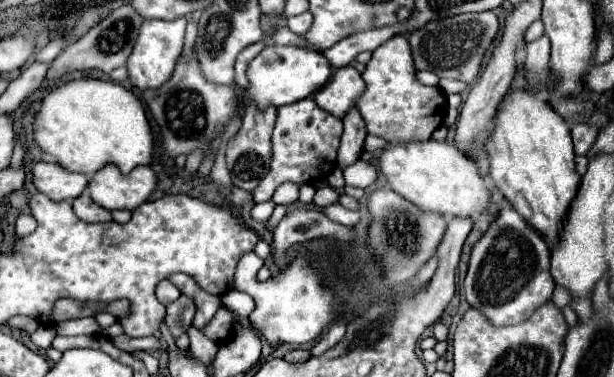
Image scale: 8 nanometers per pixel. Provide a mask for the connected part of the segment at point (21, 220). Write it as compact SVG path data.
M20 215L16 219L16 233L20 237L26 237L28 233L32 233L36 229L36 219L34 217L28 217L28 215Z

